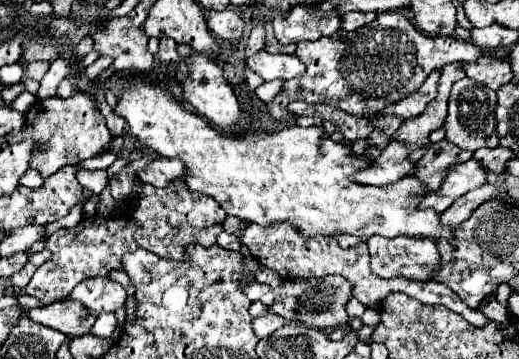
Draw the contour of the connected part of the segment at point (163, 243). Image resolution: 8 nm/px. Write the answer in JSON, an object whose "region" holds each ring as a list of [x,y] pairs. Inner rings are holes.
{"region":[[[181,180],[165,188],[155,188],[151,184],[143,184],[143,192],[137,198],[137,206],[133,208],[133,200],[125,200],[127,210],[121,210],[117,218],[103,220],[97,216],[83,216],[79,222],[79,232],[61,228],[45,240],[45,246],[53,252],[53,258],[43,264],[25,286],[25,292],[39,298],[43,306],[63,300],[71,294],[71,290],[93,276],[107,276],[111,270],[119,270],[119,260],[125,252],[147,248],[159,258],[177,258],[185,256],[185,244],[201,244],[213,246],[217,236],[223,232],[221,222],[225,212],[219,202],[211,200],[211,196],[201,192],[191,192]]]}

